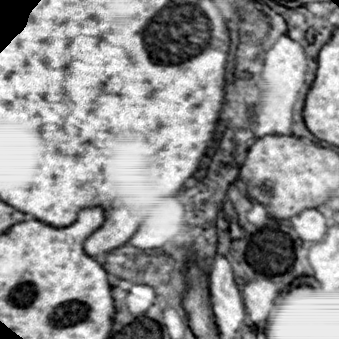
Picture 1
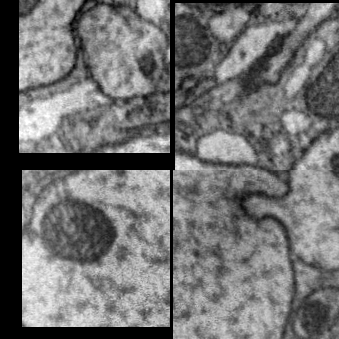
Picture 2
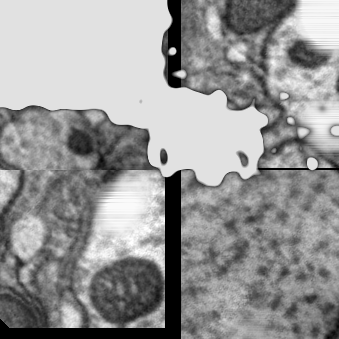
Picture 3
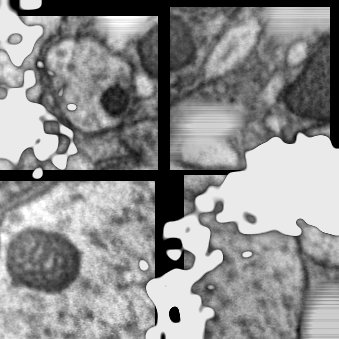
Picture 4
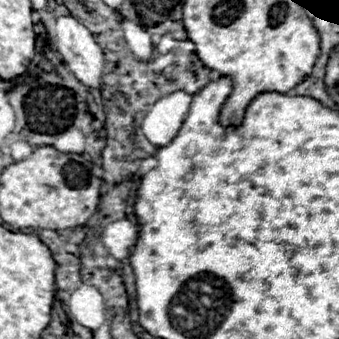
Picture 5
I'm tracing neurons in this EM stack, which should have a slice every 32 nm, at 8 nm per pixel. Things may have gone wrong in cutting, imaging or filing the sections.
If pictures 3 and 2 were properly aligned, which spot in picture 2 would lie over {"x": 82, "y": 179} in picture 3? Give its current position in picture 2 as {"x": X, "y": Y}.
{"x": 112, "y": 114}

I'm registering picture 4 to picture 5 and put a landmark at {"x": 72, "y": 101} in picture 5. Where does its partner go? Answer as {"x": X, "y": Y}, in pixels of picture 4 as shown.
{"x": 185, "y": 60}

